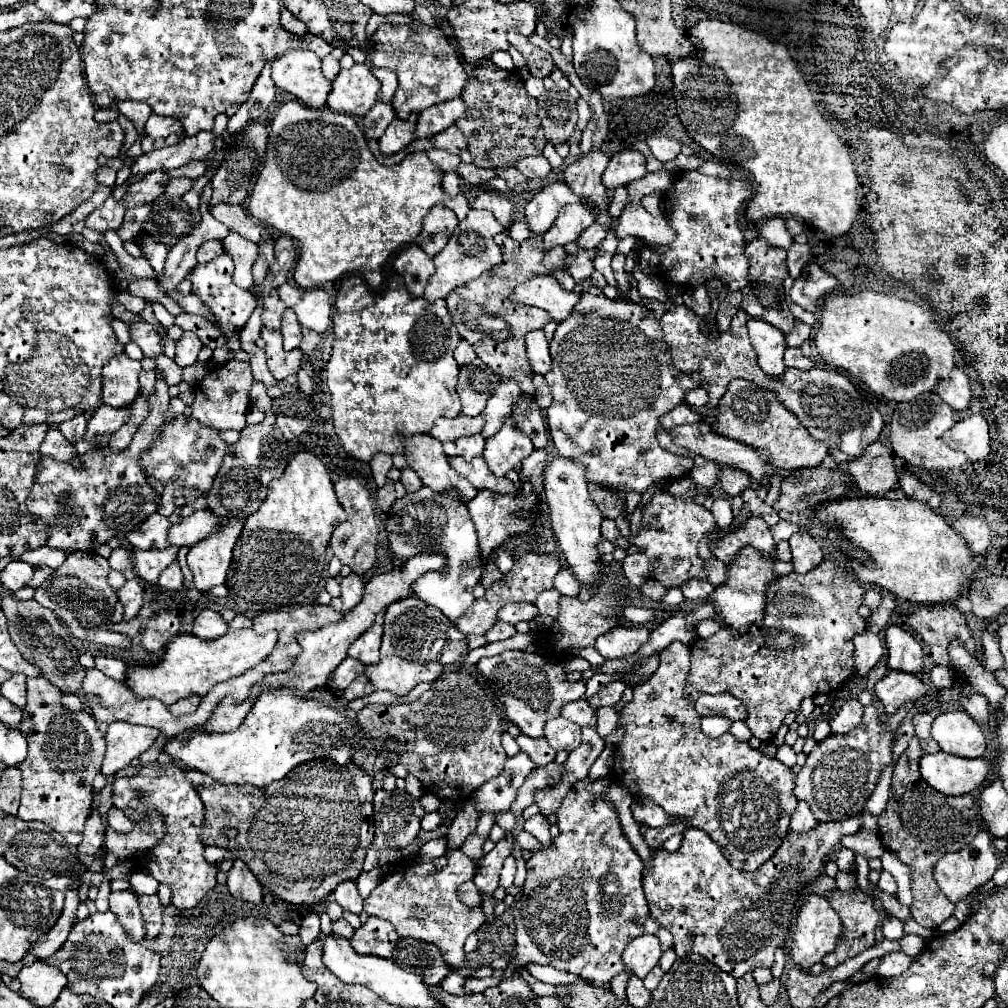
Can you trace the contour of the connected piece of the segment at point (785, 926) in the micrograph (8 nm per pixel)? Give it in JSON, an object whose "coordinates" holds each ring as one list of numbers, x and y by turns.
{"coordinates":[[859,813,845,821,819,823,807,833,789,831,779,851,775,851,775,855,753,873,731,867,731,863,711,841,711,837,707,837,701,829,689,827,683,833,679,851,665,853,665,849,657,849,651,871,643,873,643,891,649,903,649,911,659,925,671,931,675,941,673,947,679,957,685,957,687,953,701,953,705,959,711,959,711,963,715,963,735,979,757,967,771,967,775,951,789,945,799,907,803,905,803,899,807,899,807,893,813,893,813,881,823,877,827,857,839,849,843,835,853,835,861,827,863,823]]}

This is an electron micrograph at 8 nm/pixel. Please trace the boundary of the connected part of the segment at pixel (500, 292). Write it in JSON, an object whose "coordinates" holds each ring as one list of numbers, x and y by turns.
{"coordinates":[[505,231,495,237,495,243,503,251,503,263,481,275,479,279,451,291,447,297,447,309,461,339,465,339,475,349,477,357,487,363,501,381,515,379,523,395,535,395,535,387,531,383,533,371,525,353,525,333,531,329,543,329,549,321,549,315,547,311,541,311,537,307,519,307,519,303,511,303,511,291,515,289,515,285,525,283,531,277,547,275,551,271,545,265,541,239,531,237,527,241,515,241]]}

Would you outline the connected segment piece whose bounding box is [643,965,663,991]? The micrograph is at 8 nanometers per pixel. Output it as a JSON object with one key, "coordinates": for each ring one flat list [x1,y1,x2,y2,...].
{"coordinates":[[657,965,657,967,653,967,653,969,647,973,647,977,643,979,643,983,645,983,645,987,647,987,649,991,653,991,653,989,659,985,661,977,663,977,663,971,661,971,661,967]]}

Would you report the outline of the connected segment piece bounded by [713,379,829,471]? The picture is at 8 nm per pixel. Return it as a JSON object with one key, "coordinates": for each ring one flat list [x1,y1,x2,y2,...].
{"coordinates":[[743,379,729,383,725,395,719,401,719,415,713,431,759,449,775,467,787,471,819,467,829,453,829,447,811,437,799,419,777,401,775,393]]}

